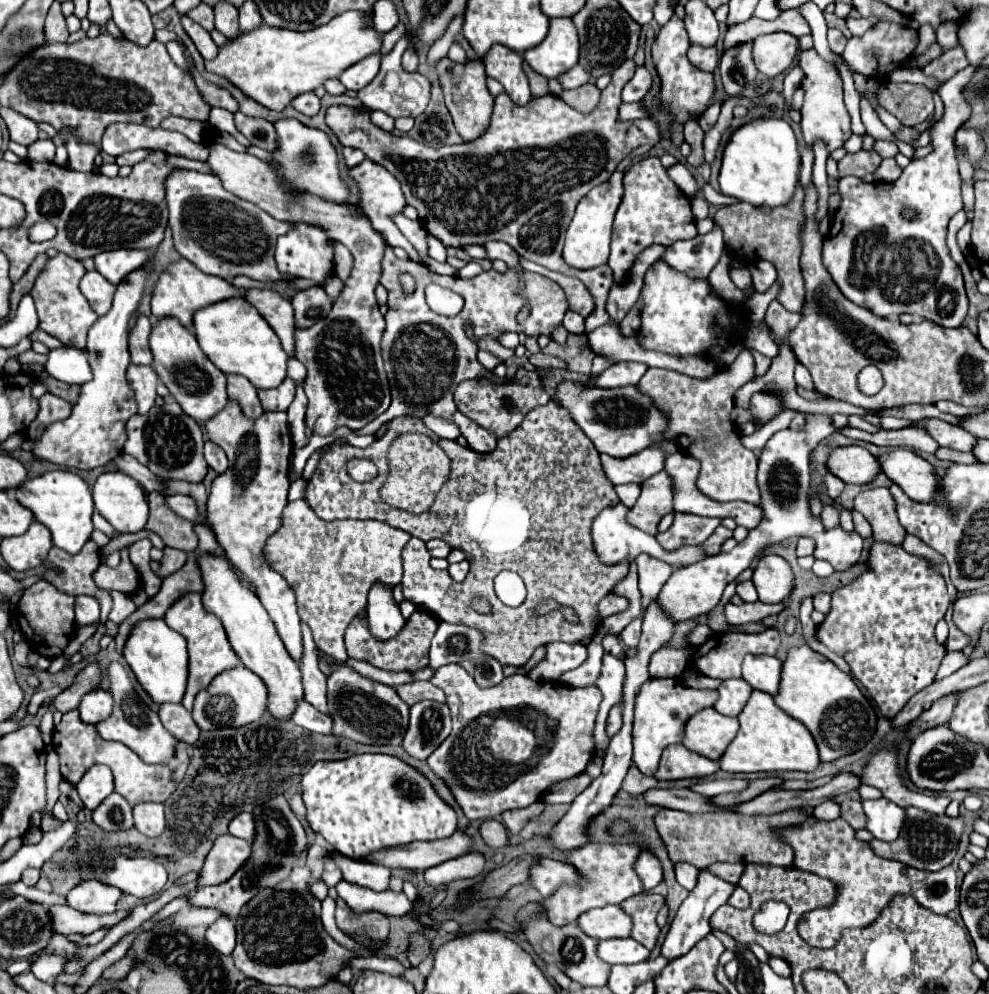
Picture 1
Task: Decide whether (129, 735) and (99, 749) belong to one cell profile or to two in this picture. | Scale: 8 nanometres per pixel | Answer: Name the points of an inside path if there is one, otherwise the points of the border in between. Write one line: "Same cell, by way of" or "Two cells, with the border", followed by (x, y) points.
Two cells, with the border (96, 725), (97, 732), (104, 739), (114, 739), (122, 742), (127, 748), (133, 750), (143, 762), (172, 766)

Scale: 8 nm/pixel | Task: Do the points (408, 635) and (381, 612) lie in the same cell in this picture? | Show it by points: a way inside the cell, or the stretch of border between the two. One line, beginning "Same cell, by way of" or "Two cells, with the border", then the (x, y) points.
Two cells, with the border (365, 612), (368, 614), (369, 628), (379, 640), (386, 640), (396, 636), (396, 633), (405, 625), (406, 619)

